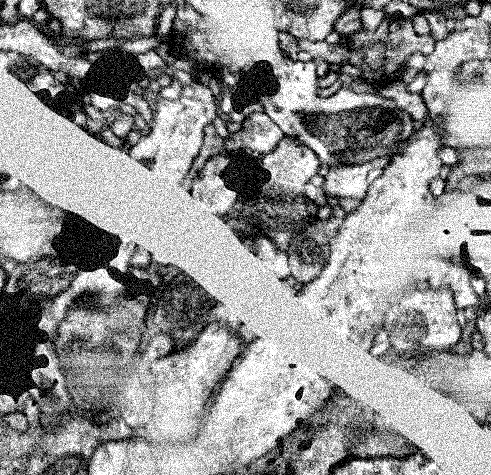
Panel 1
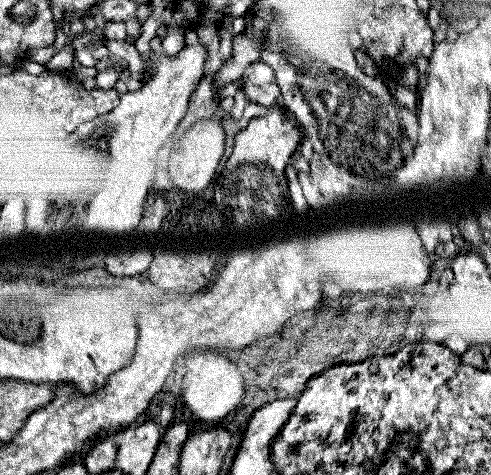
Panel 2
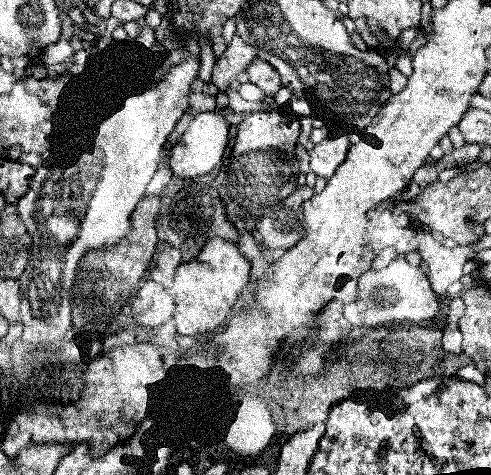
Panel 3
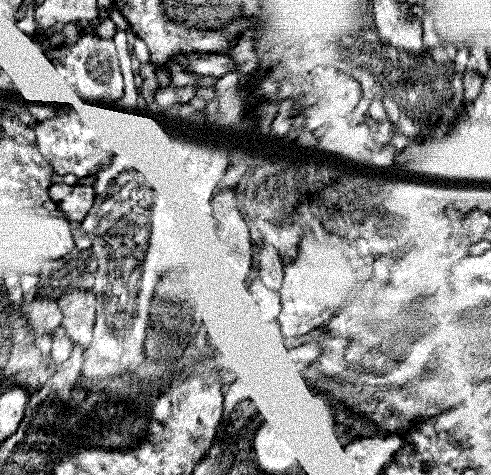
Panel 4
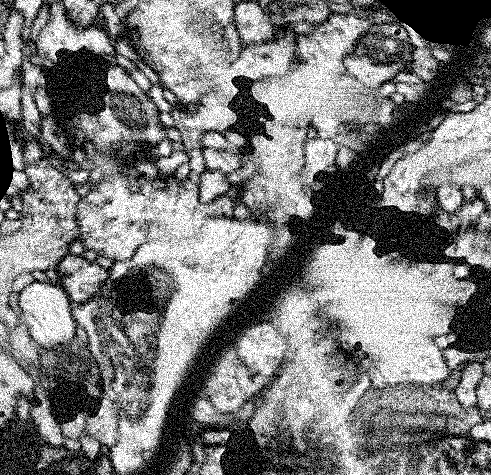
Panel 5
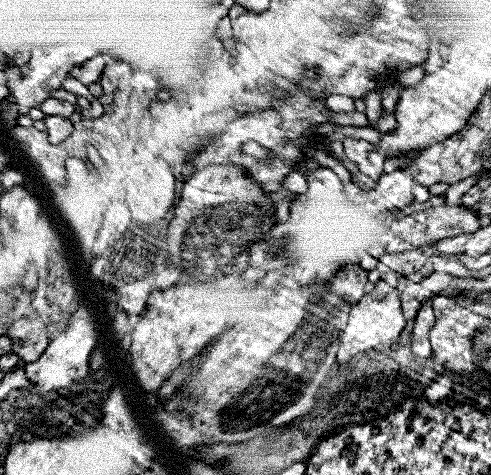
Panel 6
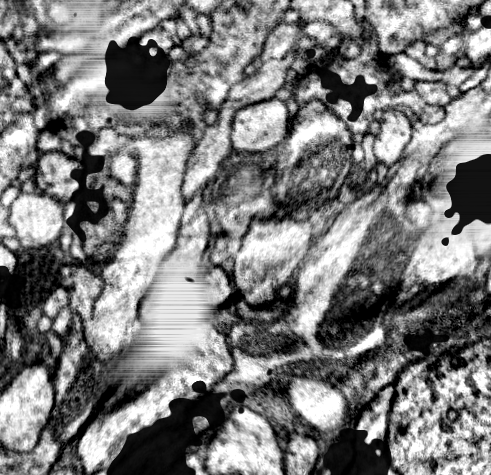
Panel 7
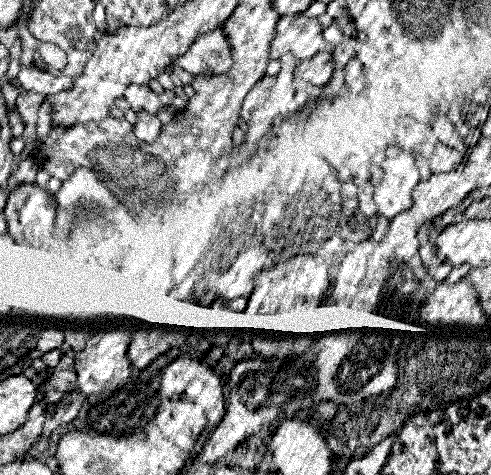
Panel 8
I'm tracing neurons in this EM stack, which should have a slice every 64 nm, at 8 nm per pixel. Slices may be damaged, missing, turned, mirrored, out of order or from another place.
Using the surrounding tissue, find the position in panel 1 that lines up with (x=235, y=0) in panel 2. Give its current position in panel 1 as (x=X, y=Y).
(x=225, y=59)

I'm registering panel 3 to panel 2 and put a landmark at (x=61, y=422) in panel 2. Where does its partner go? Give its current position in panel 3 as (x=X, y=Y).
(x=87, y=472)

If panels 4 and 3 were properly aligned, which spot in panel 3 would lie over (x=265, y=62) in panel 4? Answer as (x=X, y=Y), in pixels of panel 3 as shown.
(x=174, y=12)

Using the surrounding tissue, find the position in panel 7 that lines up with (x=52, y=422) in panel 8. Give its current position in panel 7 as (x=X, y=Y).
(x=69, y=427)

